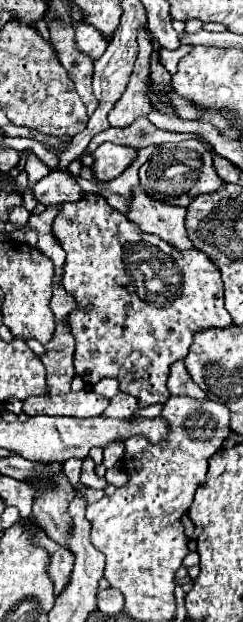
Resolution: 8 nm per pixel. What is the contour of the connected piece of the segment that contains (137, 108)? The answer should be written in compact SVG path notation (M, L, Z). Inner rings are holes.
M146 29L138 31L138 59L134 63L134 71L130 75L128 87L122 93L122 99L116 101L116 107L108 113L108 121L112 127L128 127L132 125L138 117L148 115L152 111L148 97L144 91L148 91L148 75L150 75L150 53L152 53L152 43L150 35Z

